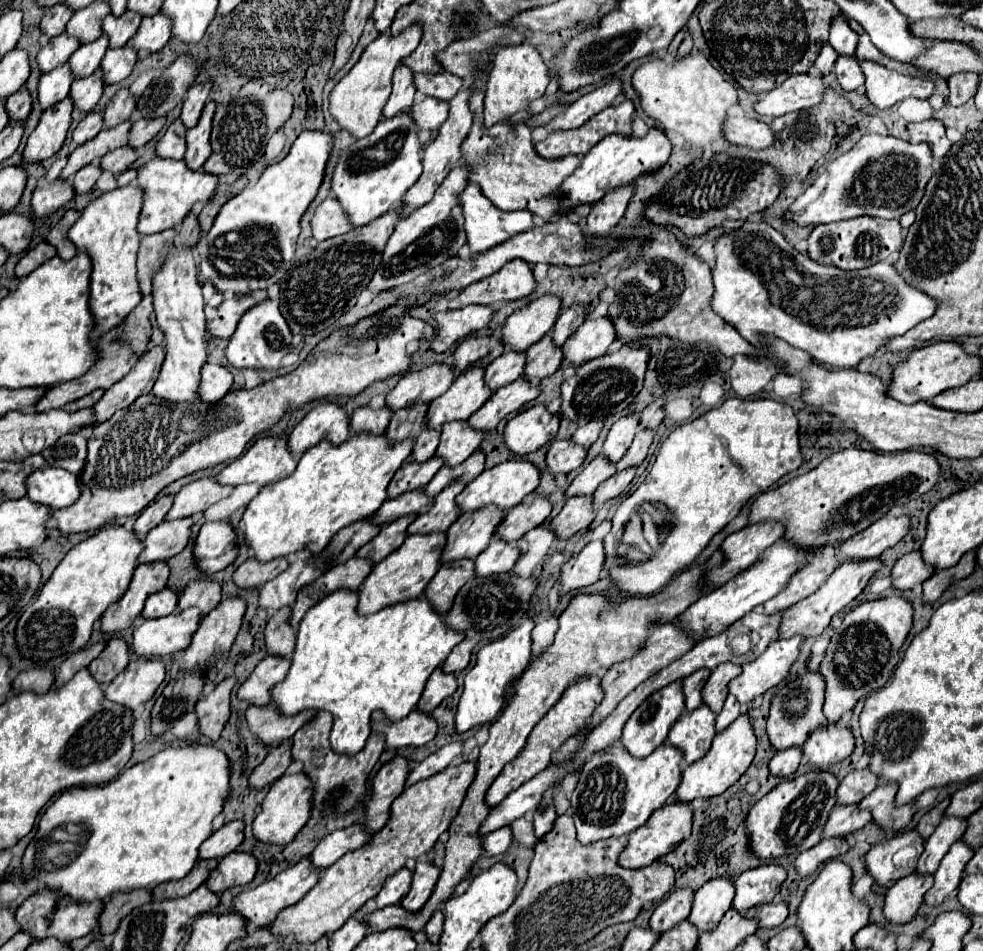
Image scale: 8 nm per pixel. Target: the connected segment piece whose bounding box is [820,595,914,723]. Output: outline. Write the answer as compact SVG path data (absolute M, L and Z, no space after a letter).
M882 597L866 601L850 611L840 629L832 633L826 657L820 665L820 673L826 679L826 703L824 713L830 723L842 719L842 715L858 703L868 691L876 691L886 685L894 667L900 661L900 649L912 629L912 605L904 597Z

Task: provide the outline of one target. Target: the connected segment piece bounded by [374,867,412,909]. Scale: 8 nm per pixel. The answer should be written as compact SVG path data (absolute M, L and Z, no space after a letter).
M404 867L400 871L396 871L394 875L390 875L384 881L382 891L374 897L378 907L388 907L388 905L398 905L400 899L410 891L410 881L412 881L412 873Z

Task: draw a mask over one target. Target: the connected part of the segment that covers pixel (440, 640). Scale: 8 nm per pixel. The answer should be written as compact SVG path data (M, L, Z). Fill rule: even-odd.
M352 589L334 591L316 603L298 627L298 643L286 679L272 689L272 701L284 715L296 715L302 709L330 711L334 715L334 727L330 733L332 749L346 755L362 751L370 735L372 711L382 709L392 721L406 717L416 707L432 671L442 665L454 645L464 639L464 631L448 627L444 615L438 615L424 595L384 607L372 615L358 615L356 605L358 591Z

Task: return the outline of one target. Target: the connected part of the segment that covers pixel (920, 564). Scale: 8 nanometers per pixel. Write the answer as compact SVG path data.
M912 551L902 555L894 569L892 569L892 585L896 589L912 589L916 583L924 583L934 573L934 567L930 567L920 551Z

